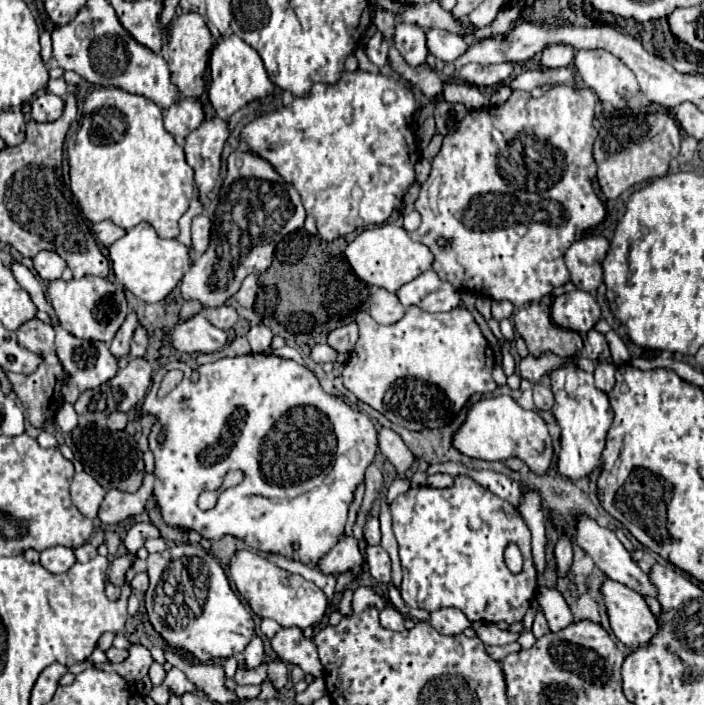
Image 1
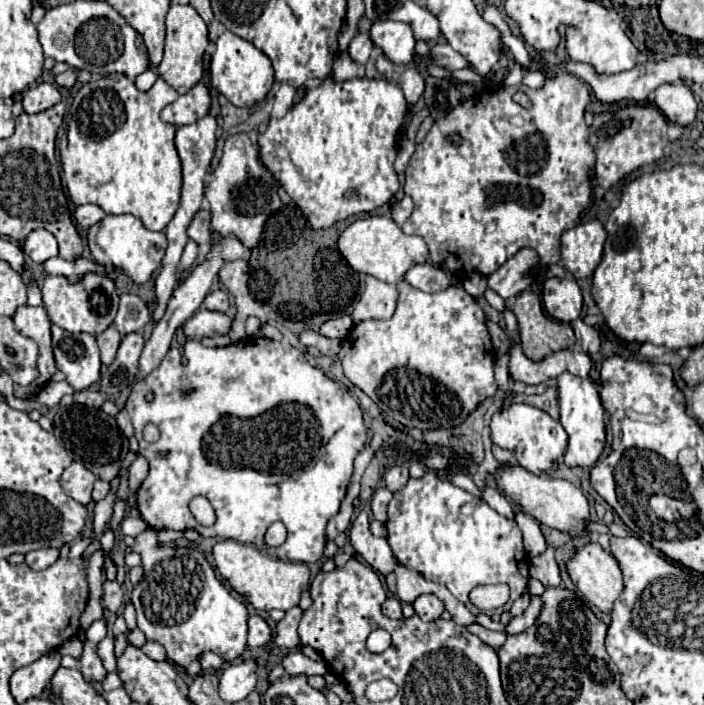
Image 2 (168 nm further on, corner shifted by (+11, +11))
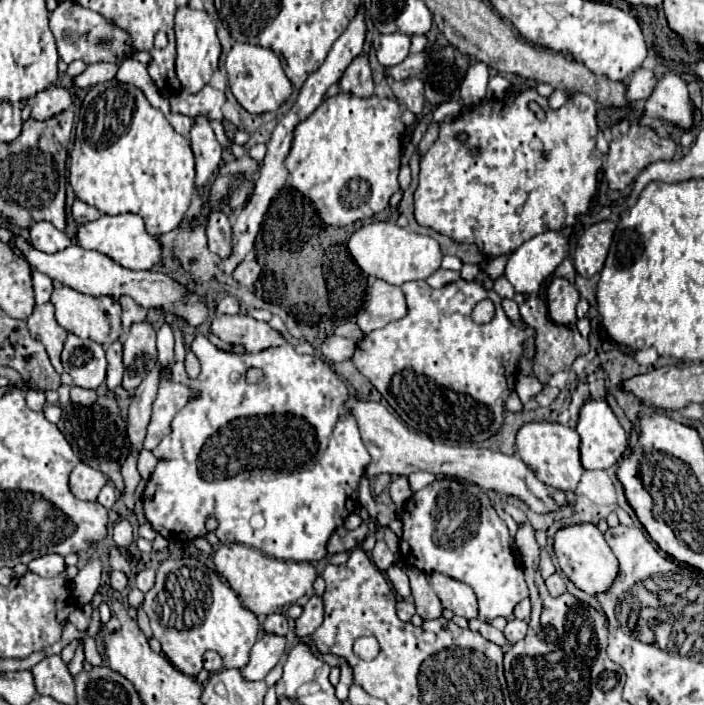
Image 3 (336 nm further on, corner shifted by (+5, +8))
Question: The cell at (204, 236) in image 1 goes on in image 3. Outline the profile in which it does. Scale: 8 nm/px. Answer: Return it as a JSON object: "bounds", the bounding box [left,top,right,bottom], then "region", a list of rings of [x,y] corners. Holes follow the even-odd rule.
{"bounds":[207,212,231,256],"region":[[[211,212],[207,220],[207,238],[209,238],[209,250],[217,256],[231,256],[231,220],[227,212]]]}

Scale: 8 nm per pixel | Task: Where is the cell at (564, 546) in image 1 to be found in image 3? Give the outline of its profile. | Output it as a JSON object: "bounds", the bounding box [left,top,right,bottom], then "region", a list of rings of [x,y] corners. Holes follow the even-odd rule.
{"bounds":[545,574,565,596],"region":[[[551,574],[545,580],[545,584],[547,584],[547,590],[549,590],[551,596],[561,596],[565,592],[565,582],[563,582],[563,578],[559,574]]]}

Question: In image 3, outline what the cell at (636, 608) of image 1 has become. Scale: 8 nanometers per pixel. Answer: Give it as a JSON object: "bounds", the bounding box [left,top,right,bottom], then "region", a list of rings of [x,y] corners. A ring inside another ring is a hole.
{"bounds":[553,522,619,596],"region":[[[581,522],[581,524],[569,524],[561,530],[555,532],[555,542],[553,542],[553,550],[557,556],[557,562],[563,570],[563,574],[583,592],[595,596],[599,592],[605,592],[611,582],[615,580],[617,572],[619,572],[619,564],[617,558],[613,556],[611,548],[607,546],[603,534],[599,532],[599,528],[591,522]]]}

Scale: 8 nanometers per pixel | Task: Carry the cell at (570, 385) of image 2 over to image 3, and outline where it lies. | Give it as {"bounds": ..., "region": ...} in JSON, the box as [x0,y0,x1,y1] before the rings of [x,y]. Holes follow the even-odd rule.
{"bounds":[577,400,627,470],"region":[[[589,400],[581,408],[577,432],[581,436],[581,464],[587,470],[607,470],[615,466],[627,448],[627,434],[609,404],[603,400]]]}

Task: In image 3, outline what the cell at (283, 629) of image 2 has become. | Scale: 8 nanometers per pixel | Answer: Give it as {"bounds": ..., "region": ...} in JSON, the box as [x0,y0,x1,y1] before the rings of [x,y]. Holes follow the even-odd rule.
{"bounds":[295,596,323,638],"region":[[[313,596],[303,606],[303,614],[295,622],[295,634],[299,638],[311,636],[311,632],[315,632],[315,628],[319,628],[321,622],[323,622],[323,600],[321,596]]]}

